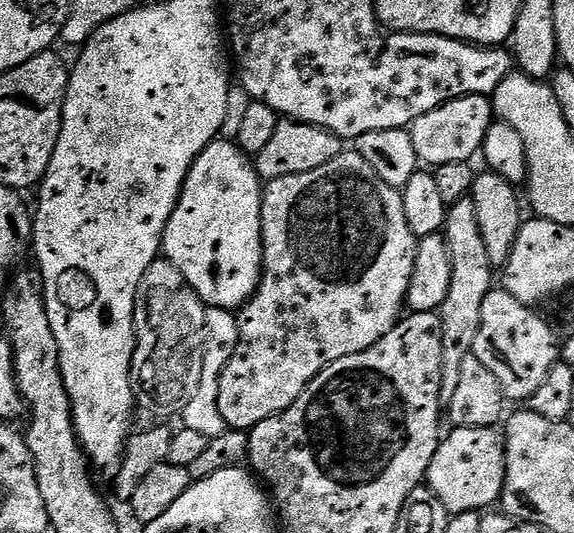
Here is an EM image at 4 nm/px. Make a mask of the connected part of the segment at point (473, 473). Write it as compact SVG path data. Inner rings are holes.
M458 426L449 431L449 434L447 431L443 435L440 447L434 452L434 460L430 460L426 479L428 489L434 492L434 496L438 496L438 500L442 500L442 504L446 504L449 515L484 512L495 507L504 493L506 476L503 433L490 426Z

